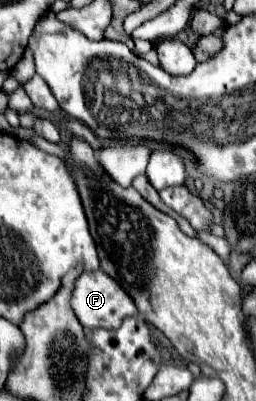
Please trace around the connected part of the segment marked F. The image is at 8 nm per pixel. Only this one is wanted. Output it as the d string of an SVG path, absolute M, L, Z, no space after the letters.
M101 269L79 275L79 279L75 281L71 307L85 329L99 329L99 327L117 329L125 317L131 317L137 313L137 305L131 299L131 295Z

